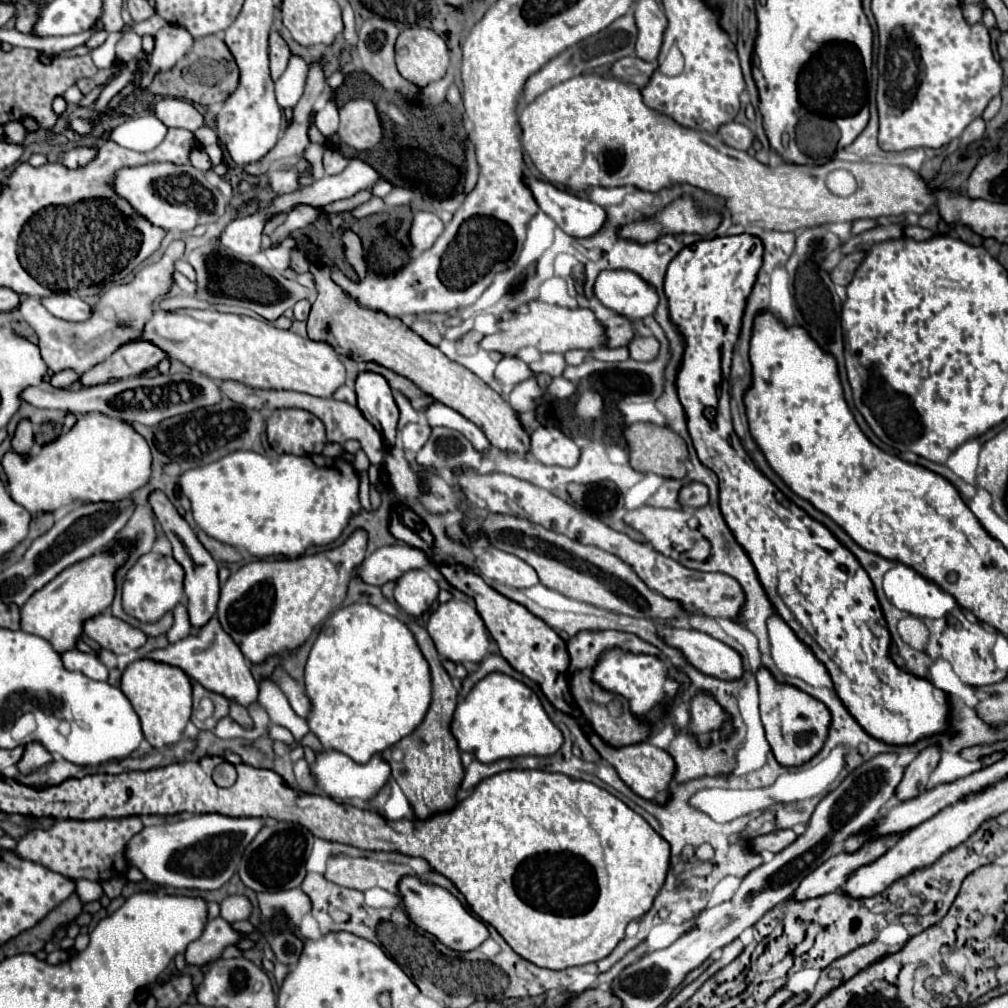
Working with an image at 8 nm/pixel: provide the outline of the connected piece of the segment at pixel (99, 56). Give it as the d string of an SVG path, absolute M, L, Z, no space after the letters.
M109 33L107 41L101 47L91 50L92 61L99 69L107 68L111 63L115 63L115 43L117 41L119 41L119 33Z

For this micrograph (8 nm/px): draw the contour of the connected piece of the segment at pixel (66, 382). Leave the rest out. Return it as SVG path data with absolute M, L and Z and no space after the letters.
M63 369L63 371L59 371L59 373L53 373L49 383L51 383L53 387L65 389L65 387L69 387L71 383L75 383L77 379L79 379L79 375L77 375L75 371L71 371L71 369Z

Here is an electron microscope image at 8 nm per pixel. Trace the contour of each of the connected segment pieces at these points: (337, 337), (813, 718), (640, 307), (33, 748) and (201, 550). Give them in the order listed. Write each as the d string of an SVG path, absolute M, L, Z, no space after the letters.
M311 265L315 283L319 289L317 301L311 307L307 319L307 333L313 341L323 341L331 345L337 353L349 355L355 361L375 361L419 385L427 395L443 405L455 409L475 425L479 425L489 439L489 443L505 453L525 453L529 451L531 437L511 405L493 391L481 377L471 373L467 367L445 357L439 347L429 345L417 333L413 333L397 317L389 317L383 311L373 311L359 305L351 295L347 295L335 281L329 277L329 267Z
M759 669L757 673L759 683L759 703L761 703L761 721L767 733L767 741L775 759L781 765L797 767L807 763L825 743L827 729L829 729L829 709L807 693L801 693L797 687L779 685L767 669Z
M601 271L593 285L595 297L617 315L643 319L653 315L659 297L655 289L631 271Z
M25 745L25 757L17 763L17 767L21 773L29 773L49 763L53 763L53 757L45 749L41 749L41 745Z
M155 491L149 497L149 505L155 513L155 519L159 521L159 525L163 527L167 539L173 545L173 557L175 561L185 569L185 595L187 595L187 609L189 609L189 619L193 627L201 627L205 625L205 621L209 621L209 617L215 615L217 611L217 601L219 601L219 579L217 579L217 563L215 559L209 555L209 551L199 543L197 535L193 533L193 529L189 527L189 523L177 513L177 509L173 507L173 503L161 493Z

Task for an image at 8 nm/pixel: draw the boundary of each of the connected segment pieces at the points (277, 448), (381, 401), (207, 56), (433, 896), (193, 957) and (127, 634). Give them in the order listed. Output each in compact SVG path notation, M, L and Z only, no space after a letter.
M277 409L267 419L267 441L275 453L315 455L325 447L325 429L321 419L305 409Z
M371 371L359 373L355 393L357 393L357 407L363 413L363 417L381 433L383 445L393 447L399 411L385 377Z
M209 35L209 37L195 39L191 51L173 69L157 73L153 83L149 87L143 87L141 91L149 95L187 99L199 105L213 105L213 103L223 103L225 97L233 93L233 89L237 87L237 77L239 77L239 69L227 45L219 35Z
M405 875L399 881L399 897L401 897L401 905L407 913L407 917L421 927L423 931L435 935L445 947L453 949L453 951L473 951L477 949L487 937L487 925L481 923L481 919L477 919L471 911L467 911L461 901L457 897L453 897L447 889L433 885L433 883L423 883L421 879L417 879L415 875Z
M221 917L211 919L201 937L191 941L185 949L185 961L187 965L203 965L207 961L215 961L221 951L227 945L233 945L239 939L239 933L235 933L227 921L223 921Z
M99 613L83 623L83 633L97 641L103 649L113 651L115 655L129 653L145 643L147 635L141 629L131 627L129 623L113 617L111 613Z

